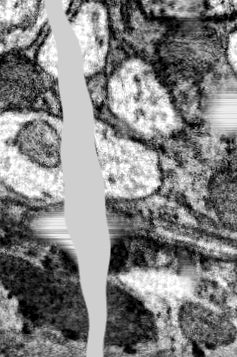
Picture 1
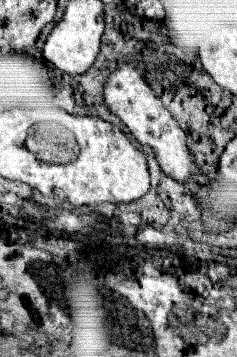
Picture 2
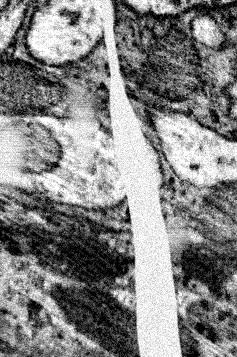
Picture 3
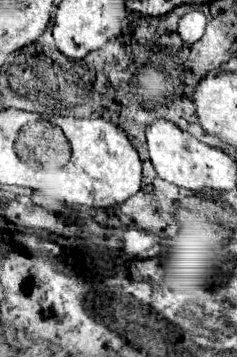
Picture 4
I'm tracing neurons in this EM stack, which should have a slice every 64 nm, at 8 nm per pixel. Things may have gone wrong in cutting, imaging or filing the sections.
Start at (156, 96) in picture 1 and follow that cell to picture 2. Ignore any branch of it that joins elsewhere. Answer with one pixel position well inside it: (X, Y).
(127, 95)

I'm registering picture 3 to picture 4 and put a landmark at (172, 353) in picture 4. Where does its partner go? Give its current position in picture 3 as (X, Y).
(187, 350)

